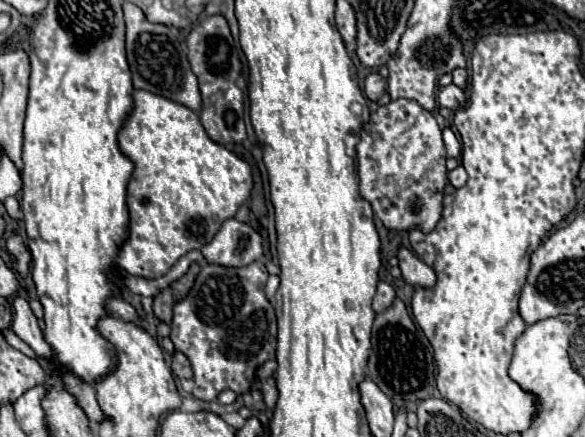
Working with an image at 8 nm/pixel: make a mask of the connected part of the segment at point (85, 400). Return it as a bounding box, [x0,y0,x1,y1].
[63,373,103,421]

